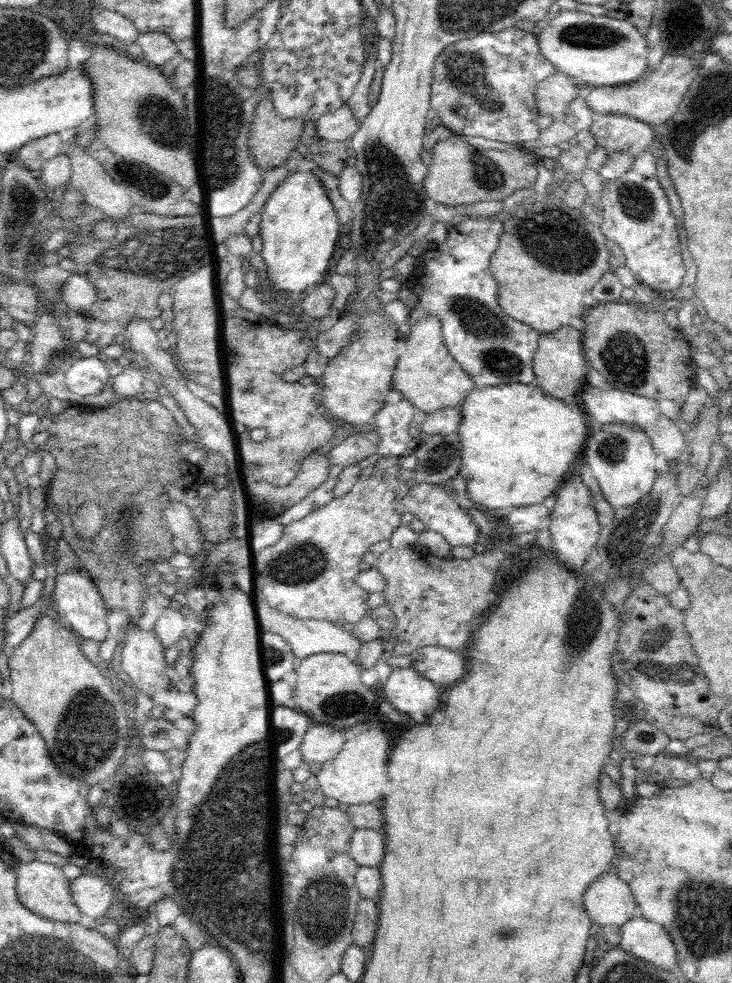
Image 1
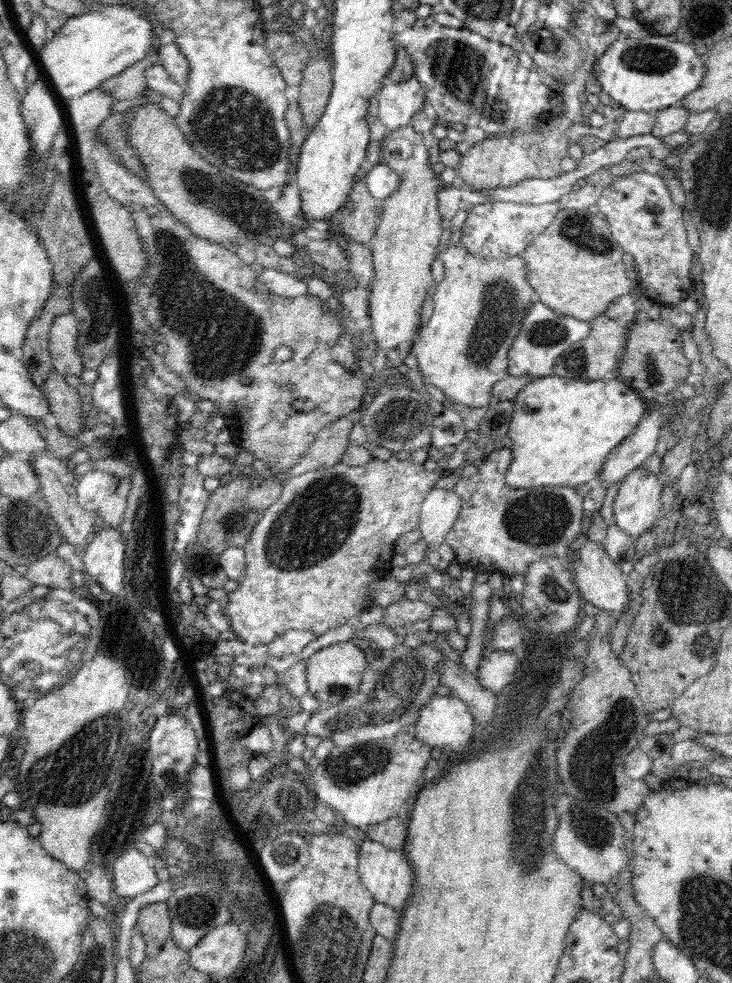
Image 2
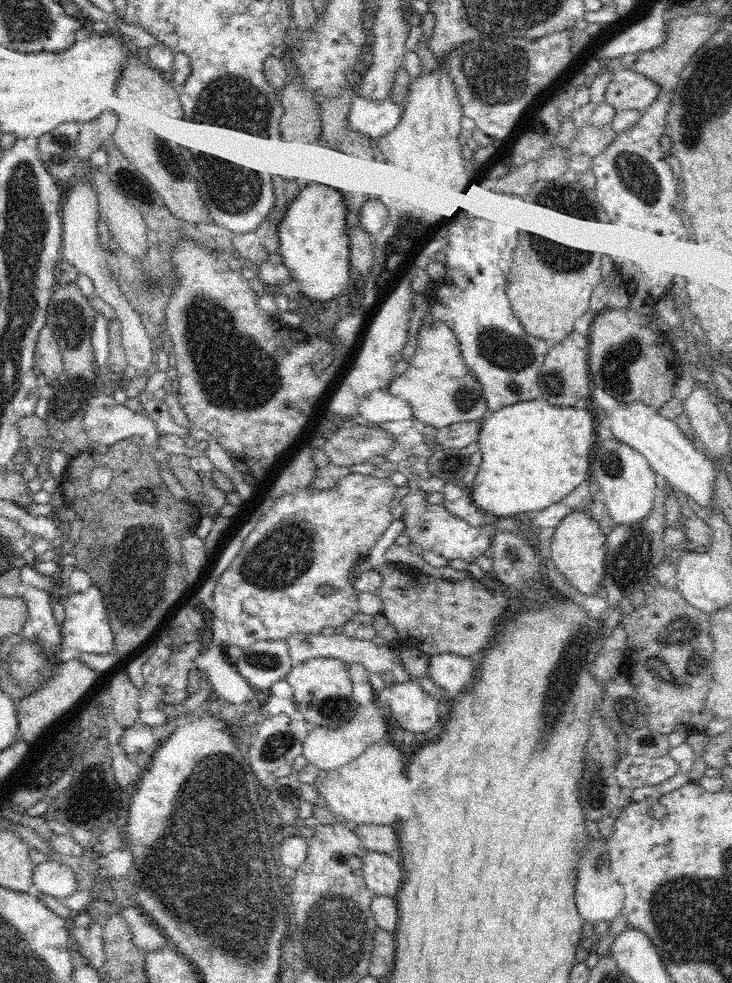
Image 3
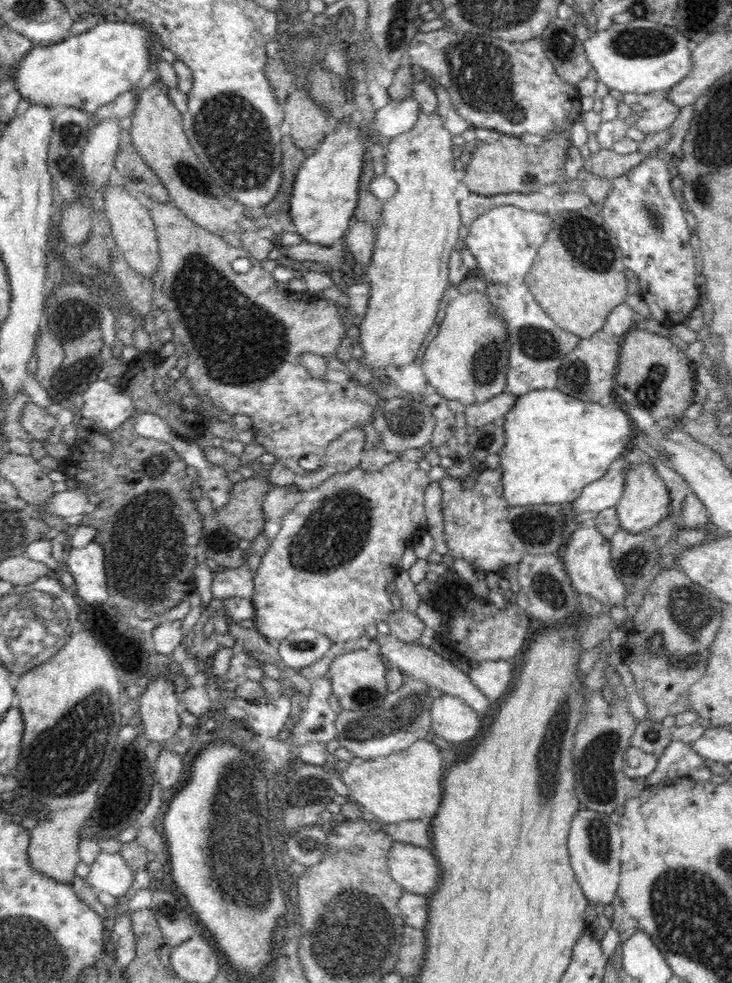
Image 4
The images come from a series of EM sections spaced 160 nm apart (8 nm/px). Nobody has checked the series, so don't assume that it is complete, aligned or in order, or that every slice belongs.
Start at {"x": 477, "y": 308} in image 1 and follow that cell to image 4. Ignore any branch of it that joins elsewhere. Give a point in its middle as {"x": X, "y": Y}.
{"x": 505, "y": 242}

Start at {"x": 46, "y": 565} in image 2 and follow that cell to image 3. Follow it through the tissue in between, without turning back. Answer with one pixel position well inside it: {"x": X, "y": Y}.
{"x": 4, "y": 616}

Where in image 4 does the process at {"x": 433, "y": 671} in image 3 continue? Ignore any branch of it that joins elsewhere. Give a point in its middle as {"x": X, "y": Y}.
{"x": 493, "y": 679}

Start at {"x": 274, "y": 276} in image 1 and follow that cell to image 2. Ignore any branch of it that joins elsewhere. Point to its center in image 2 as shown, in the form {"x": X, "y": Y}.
{"x": 362, "y": 37}

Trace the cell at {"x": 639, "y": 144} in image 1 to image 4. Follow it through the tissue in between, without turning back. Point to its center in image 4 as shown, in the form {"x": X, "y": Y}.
{"x": 653, "y": 114}

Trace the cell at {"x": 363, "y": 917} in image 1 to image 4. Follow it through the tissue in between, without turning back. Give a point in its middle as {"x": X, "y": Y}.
{"x": 412, "y": 952}

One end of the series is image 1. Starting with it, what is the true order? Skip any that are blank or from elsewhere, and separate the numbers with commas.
1, 3, 4, 2

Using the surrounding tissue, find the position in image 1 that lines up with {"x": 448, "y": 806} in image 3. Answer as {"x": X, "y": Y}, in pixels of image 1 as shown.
{"x": 444, "y": 787}

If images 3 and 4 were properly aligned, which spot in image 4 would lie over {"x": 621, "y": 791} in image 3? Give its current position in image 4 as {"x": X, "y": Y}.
{"x": 622, "y": 780}

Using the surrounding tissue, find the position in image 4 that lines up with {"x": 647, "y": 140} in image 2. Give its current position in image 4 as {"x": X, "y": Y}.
{"x": 653, "y": 128}

